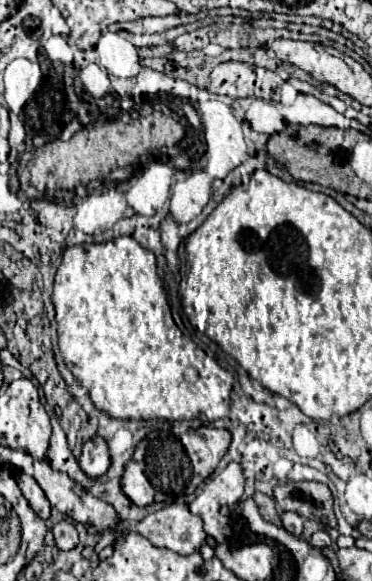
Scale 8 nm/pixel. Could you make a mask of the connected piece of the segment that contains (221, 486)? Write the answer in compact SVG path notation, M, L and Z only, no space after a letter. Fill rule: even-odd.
M232 462L228 464L218 476L210 478L202 492L196 496L194 502L190 502L190 512L200 516L204 520L204 530L208 536L216 536L216 510L220 506L232 506L242 498L244 492L244 474L242 468Z

